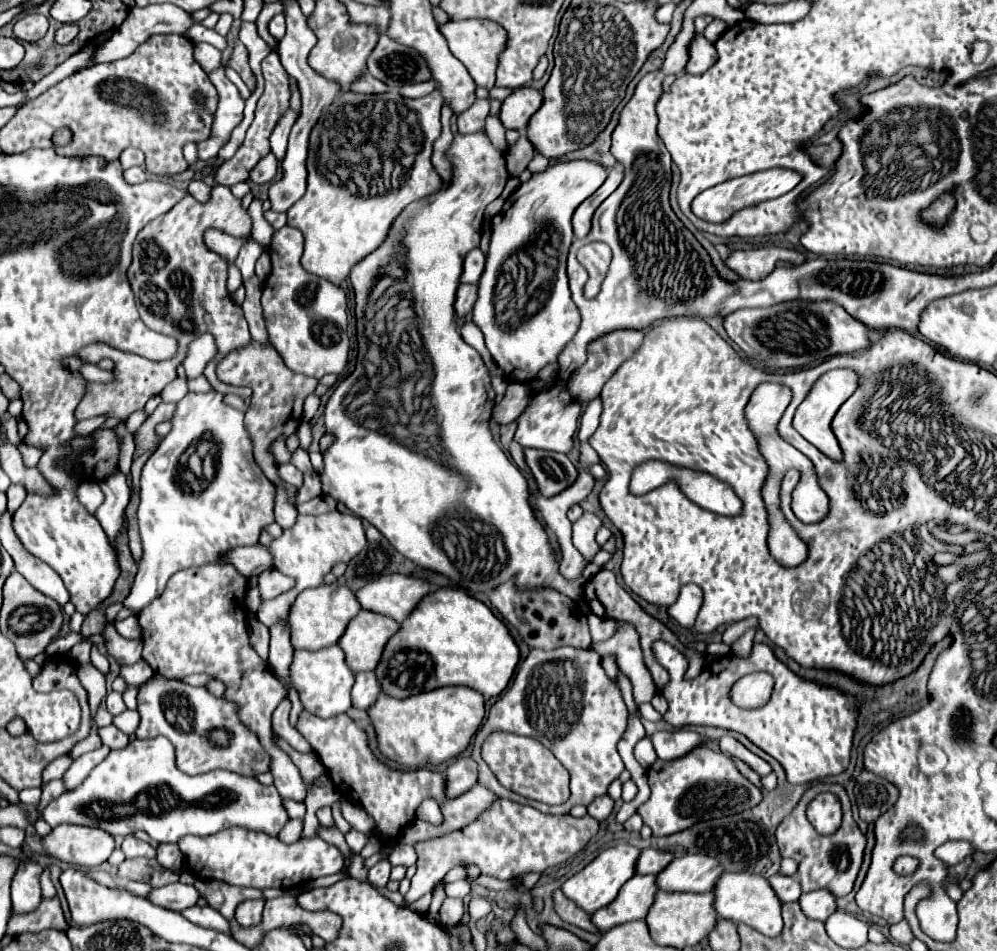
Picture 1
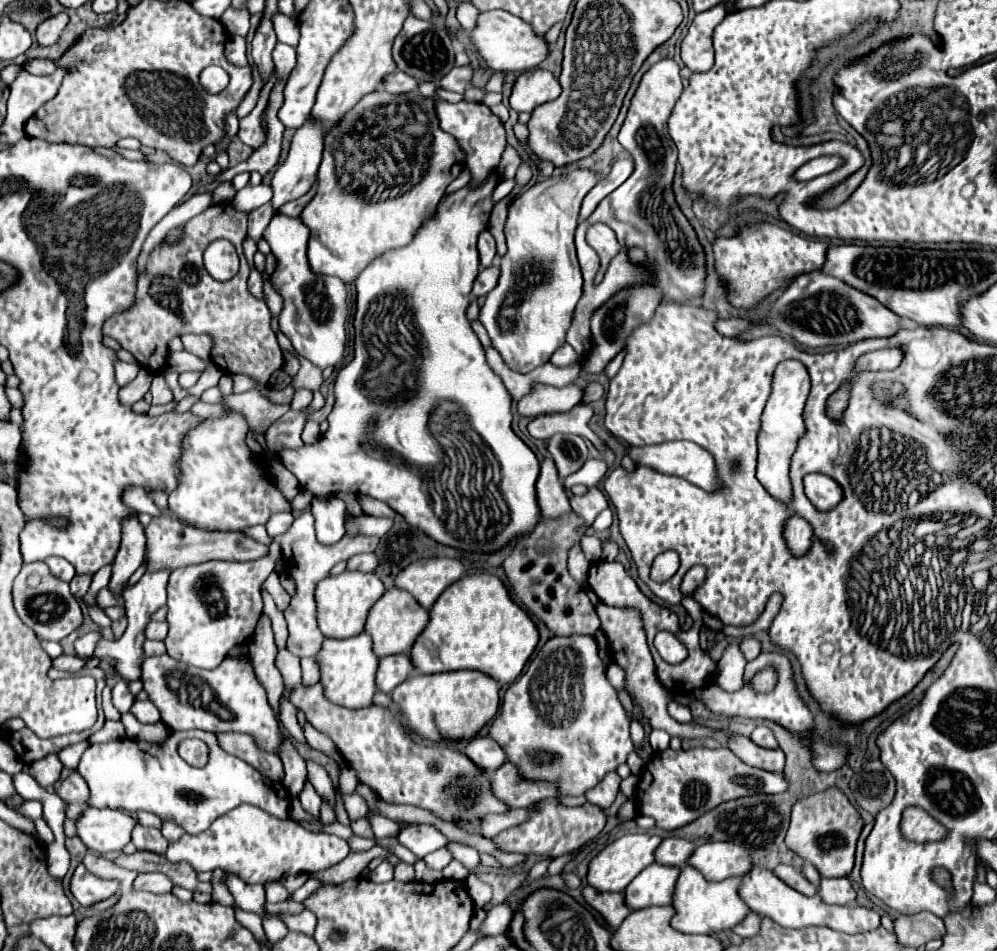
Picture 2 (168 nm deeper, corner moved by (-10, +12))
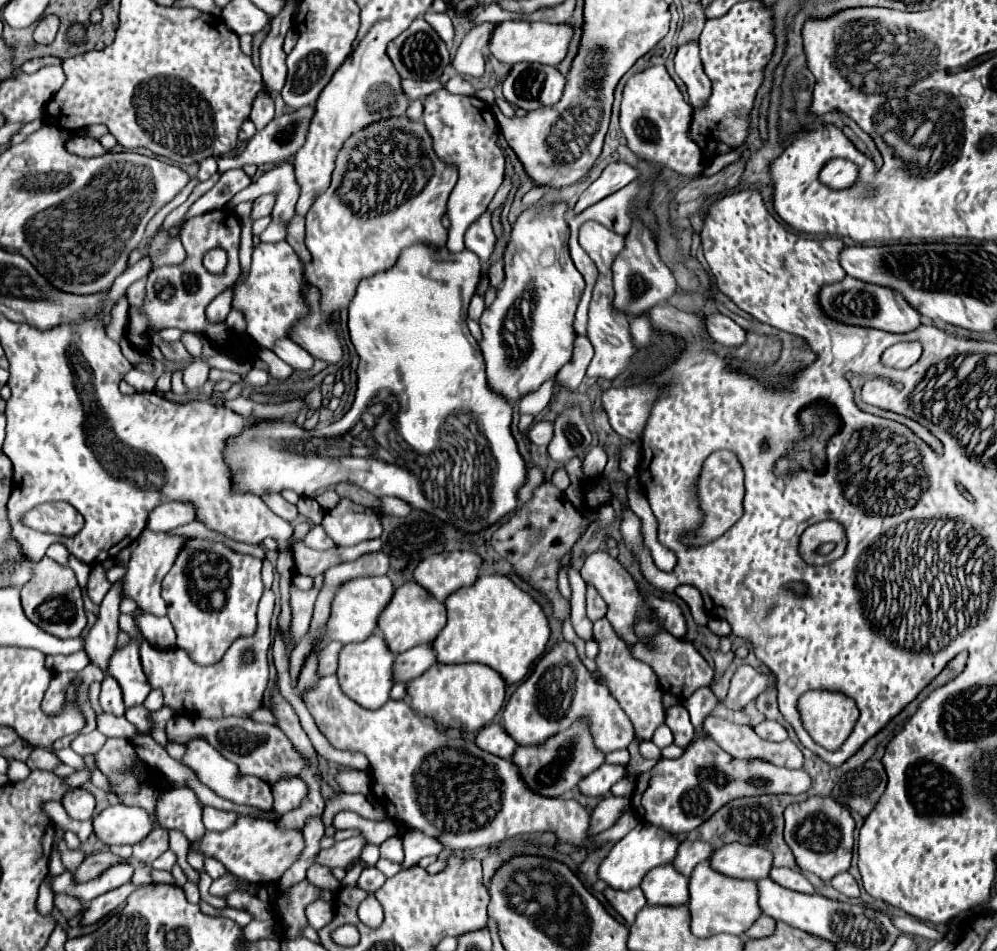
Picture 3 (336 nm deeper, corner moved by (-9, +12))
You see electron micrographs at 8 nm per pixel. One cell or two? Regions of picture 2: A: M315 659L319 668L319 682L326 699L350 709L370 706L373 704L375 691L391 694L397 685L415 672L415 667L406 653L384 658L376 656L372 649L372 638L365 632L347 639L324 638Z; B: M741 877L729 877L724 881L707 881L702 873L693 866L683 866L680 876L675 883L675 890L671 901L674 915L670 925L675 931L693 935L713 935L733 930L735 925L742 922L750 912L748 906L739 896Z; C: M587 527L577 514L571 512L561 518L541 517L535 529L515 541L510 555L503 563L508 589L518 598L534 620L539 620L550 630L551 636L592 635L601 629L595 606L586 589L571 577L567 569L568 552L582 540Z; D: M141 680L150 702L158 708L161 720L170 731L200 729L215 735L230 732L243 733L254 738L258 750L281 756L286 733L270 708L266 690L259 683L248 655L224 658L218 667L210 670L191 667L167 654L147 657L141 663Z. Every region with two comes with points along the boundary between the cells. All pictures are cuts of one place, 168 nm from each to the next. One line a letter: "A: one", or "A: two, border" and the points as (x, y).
A: two, border (379, 658), (374, 673), (374, 683), (377, 689)
B: one
C: one
D: one

